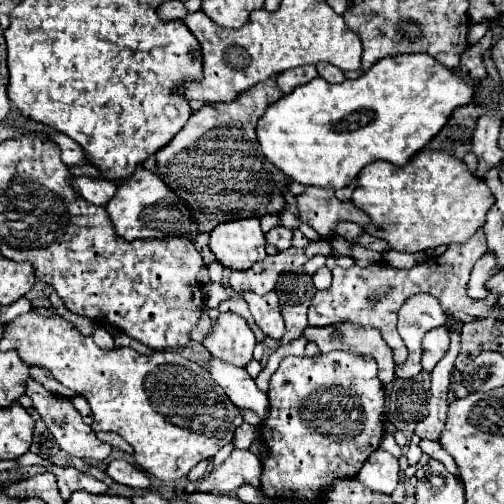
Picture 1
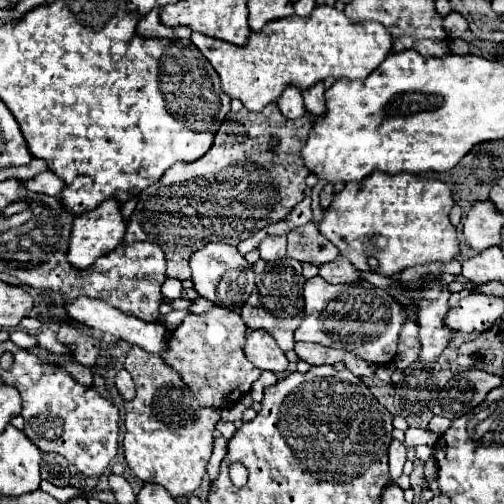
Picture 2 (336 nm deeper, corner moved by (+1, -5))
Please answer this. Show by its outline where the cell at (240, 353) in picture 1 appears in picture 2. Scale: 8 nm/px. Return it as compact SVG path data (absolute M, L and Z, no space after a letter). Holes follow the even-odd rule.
M216 306L204 314L188 314L172 332L170 350L162 354L162 358L182 376L200 406L226 408L250 392L252 382L260 376L260 370L250 364L244 354L246 330L248 326L242 322L240 314L230 308Z

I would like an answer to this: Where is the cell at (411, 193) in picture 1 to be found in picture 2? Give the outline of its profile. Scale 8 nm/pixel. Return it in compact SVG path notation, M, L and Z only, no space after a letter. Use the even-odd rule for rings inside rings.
M374 172L368 178L364 178L360 184L358 182L348 182L342 192L338 192L326 208L326 216L320 224L320 232L336 244L340 254L348 258L358 270L370 270L368 260L376 260L376 272L384 276L394 276L402 272L404 268L426 264L426 262L450 262L452 258L458 256L460 252L460 242L458 242L458 230L452 226L448 214L454 206L452 192L448 190L448 184L442 180L422 180L420 176L414 174L382 174Z

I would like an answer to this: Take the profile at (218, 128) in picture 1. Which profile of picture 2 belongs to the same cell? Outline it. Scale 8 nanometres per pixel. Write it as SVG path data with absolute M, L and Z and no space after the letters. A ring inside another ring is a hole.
M274 102L266 106L262 112L250 112L246 108L242 108L240 112L230 112L222 122L222 126L218 128L212 148L202 158L198 158L198 162L190 164L178 162L170 166L170 170L166 170L166 174L158 182L142 190L142 194L138 196L138 204L128 220L124 242L128 244L146 240L162 246L168 260L166 276L188 280L190 278L188 258L192 256L192 252L196 252L208 242L226 242L236 246L238 242L250 238L260 228L284 220L288 212L298 202L302 202L306 190L304 180L308 172L298 158L310 126L312 116L306 114L298 120L286 120ZM274 138L278 140L278 144L270 148L270 142Z

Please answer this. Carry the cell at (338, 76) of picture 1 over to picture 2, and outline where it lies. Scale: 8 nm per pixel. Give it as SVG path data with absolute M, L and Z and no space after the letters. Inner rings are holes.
M316 82L314 86L306 88L306 90L302 92L302 96L304 96L306 110L308 110L312 116L324 112L324 82Z

